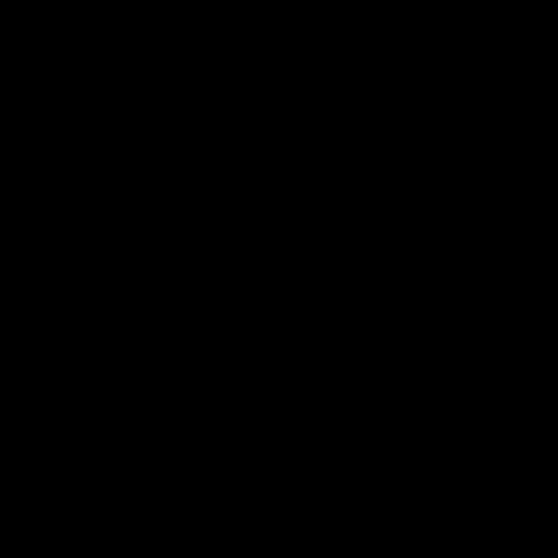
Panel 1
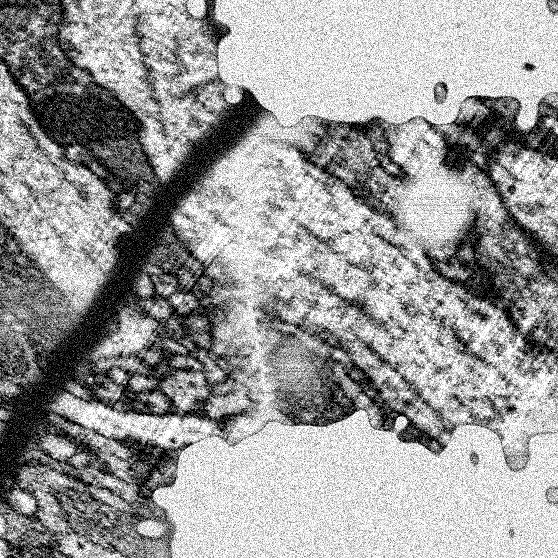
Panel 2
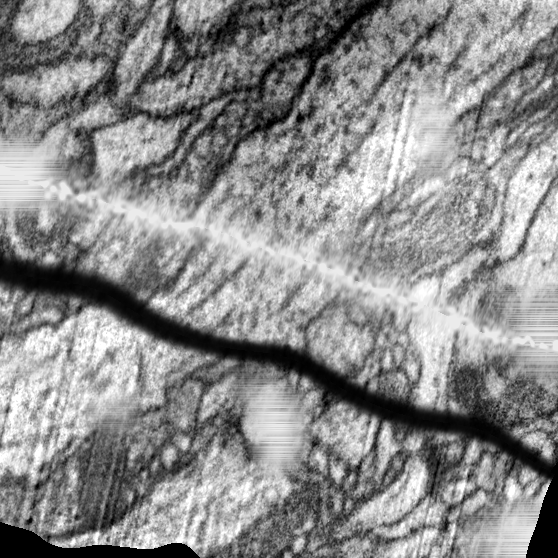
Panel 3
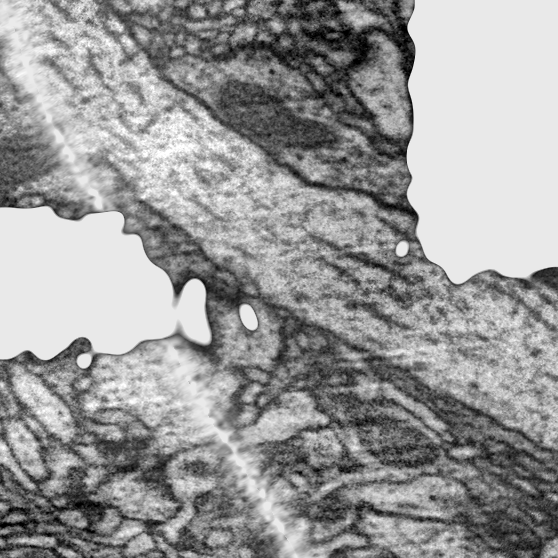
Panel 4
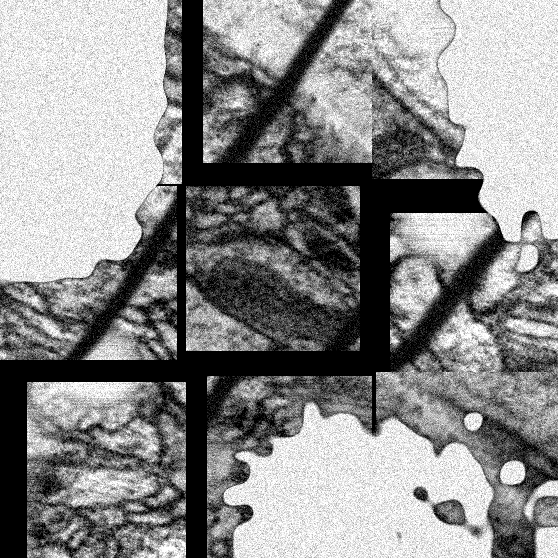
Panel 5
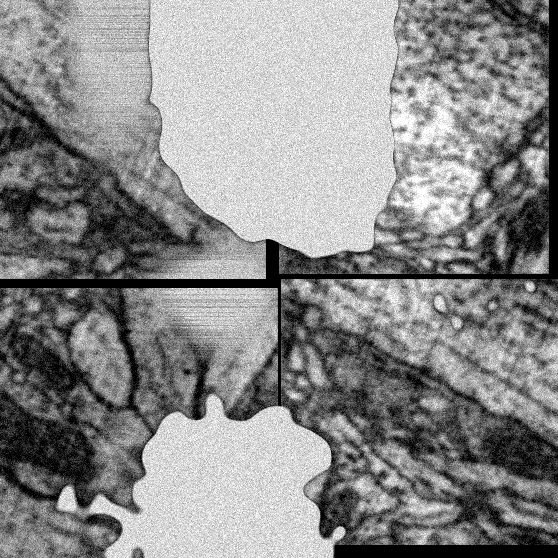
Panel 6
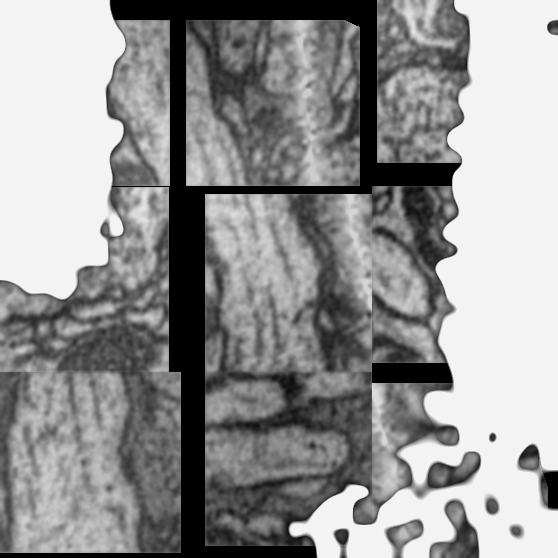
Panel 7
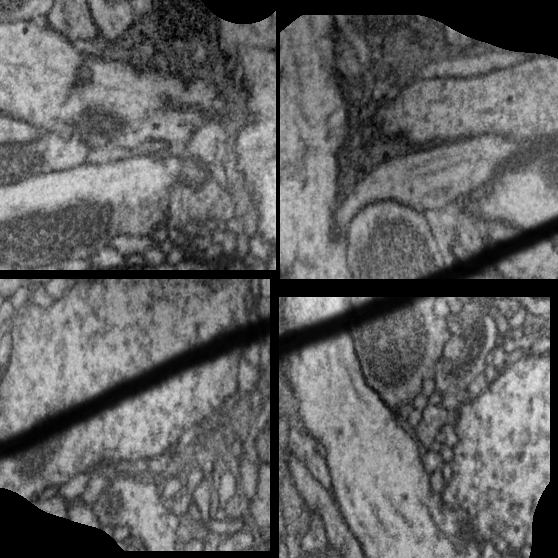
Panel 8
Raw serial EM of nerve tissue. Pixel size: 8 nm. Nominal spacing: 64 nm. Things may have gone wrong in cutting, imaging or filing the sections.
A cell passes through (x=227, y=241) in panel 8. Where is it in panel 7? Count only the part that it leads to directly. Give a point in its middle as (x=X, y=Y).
(x=370, y=340)

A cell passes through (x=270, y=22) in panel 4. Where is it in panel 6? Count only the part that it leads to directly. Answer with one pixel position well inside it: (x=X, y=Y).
(x=33, y=306)

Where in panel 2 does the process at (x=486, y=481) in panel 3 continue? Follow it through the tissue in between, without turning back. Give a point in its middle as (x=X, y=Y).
(x=59, y=448)

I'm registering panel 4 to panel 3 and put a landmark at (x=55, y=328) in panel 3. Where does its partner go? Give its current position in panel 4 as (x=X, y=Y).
(x=130, y=46)

